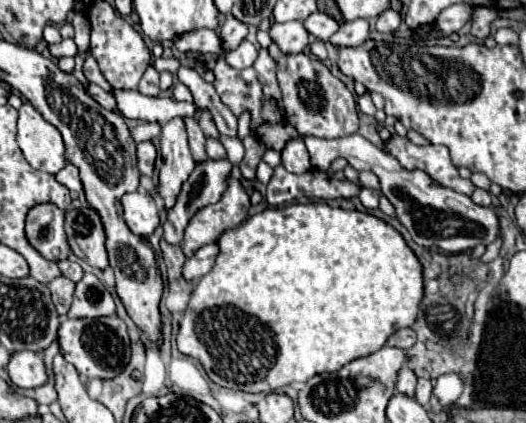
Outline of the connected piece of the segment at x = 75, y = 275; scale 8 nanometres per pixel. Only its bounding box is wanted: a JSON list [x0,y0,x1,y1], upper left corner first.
[59,259,83,283]

